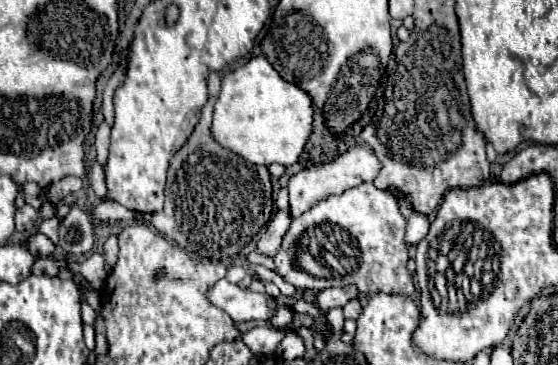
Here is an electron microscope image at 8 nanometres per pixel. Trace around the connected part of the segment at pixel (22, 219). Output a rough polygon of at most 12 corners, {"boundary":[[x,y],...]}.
{"boundary":[[32,205],[16,211],[16,229],[34,231],[38,211]]}

